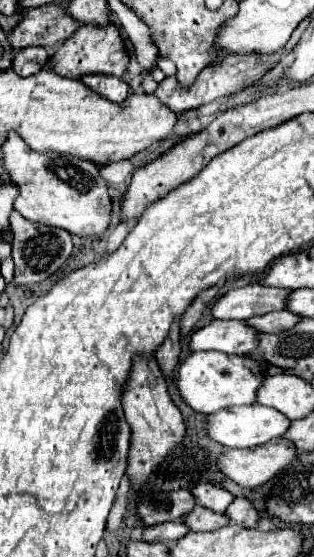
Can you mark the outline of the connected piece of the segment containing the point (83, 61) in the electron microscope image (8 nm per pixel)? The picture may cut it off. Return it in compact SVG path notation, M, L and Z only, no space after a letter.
M114 22L106 26L94 28L94 24L86 24L78 28L60 48L58 52L50 58L48 70L54 70L60 76L66 78L82 78L84 74L110 74L110 76L122 76L128 68L128 52L124 46L124 40L120 36L120 30L116 28Z

